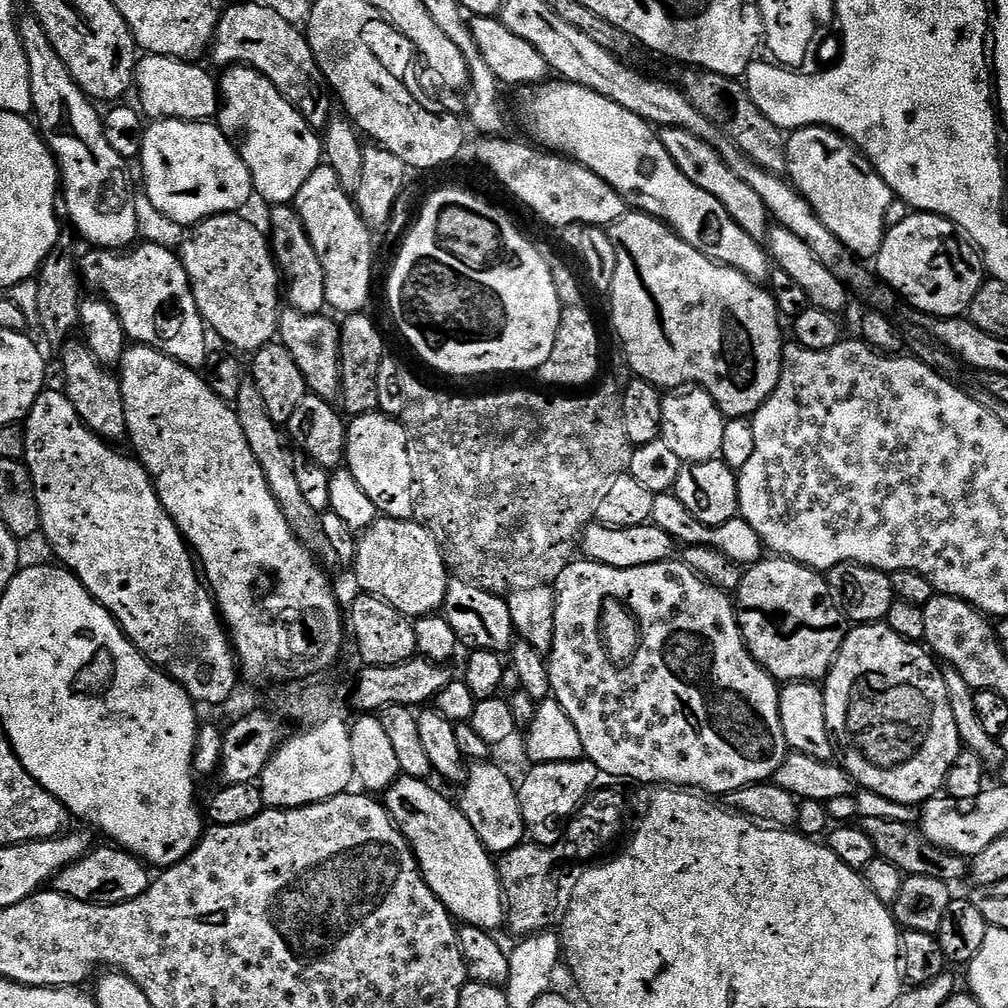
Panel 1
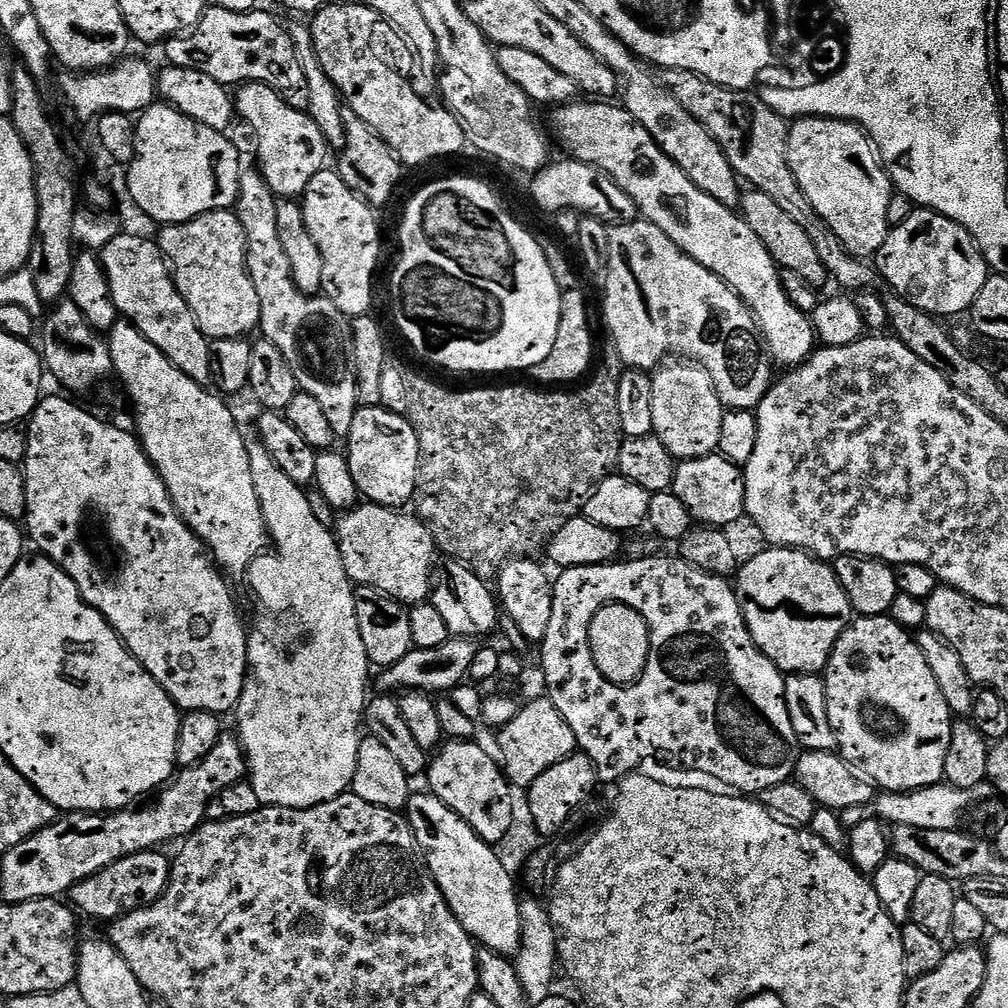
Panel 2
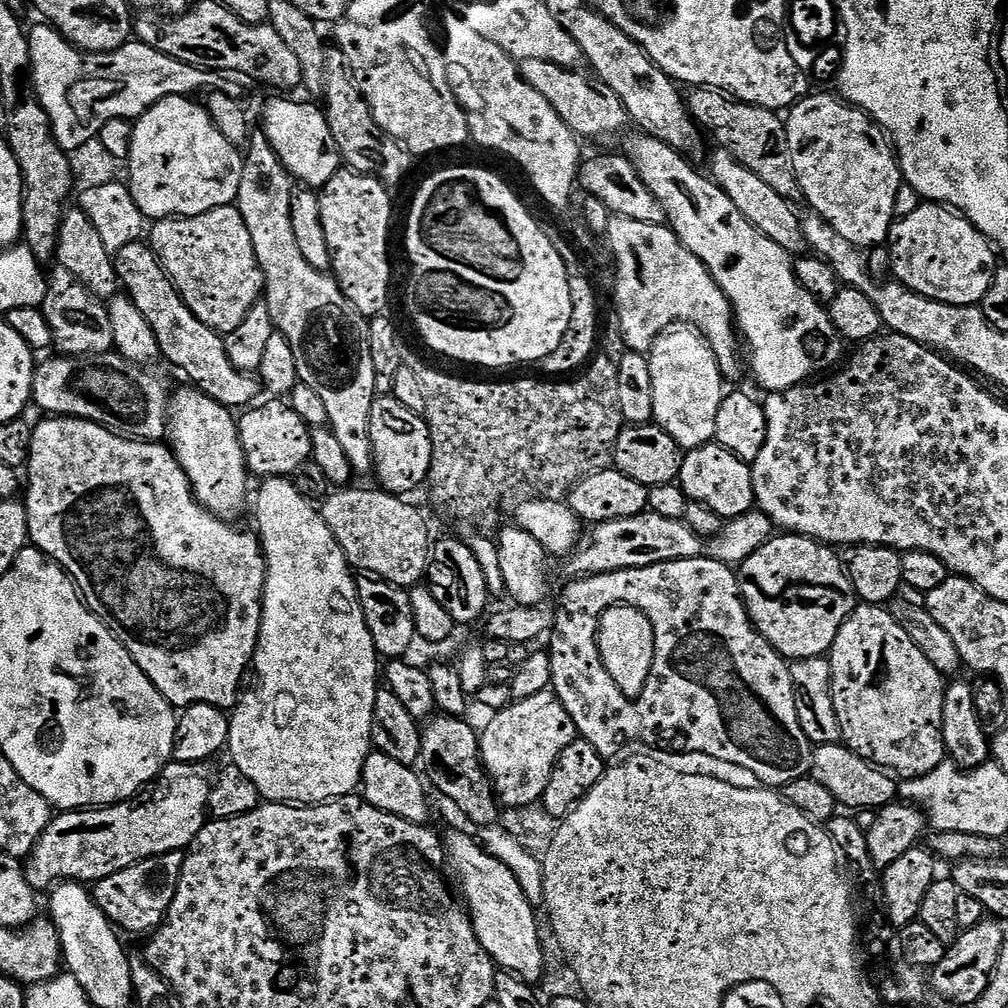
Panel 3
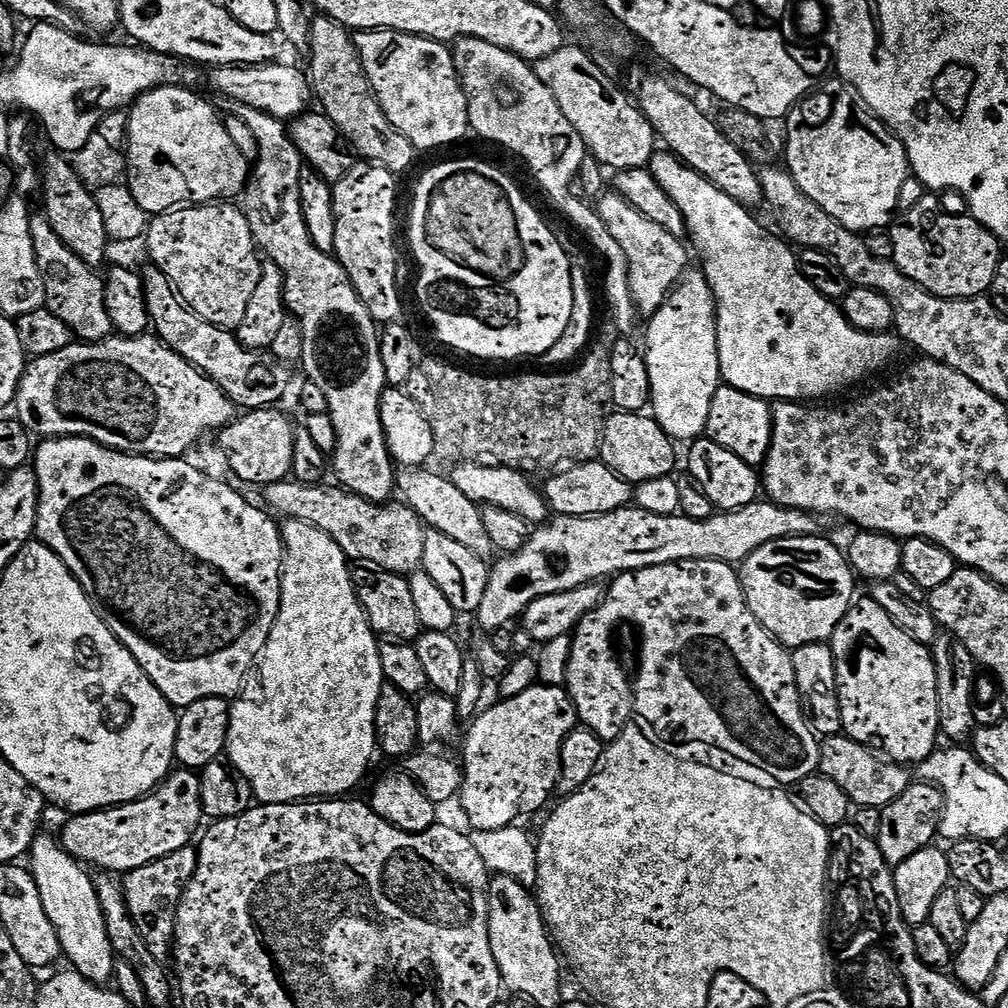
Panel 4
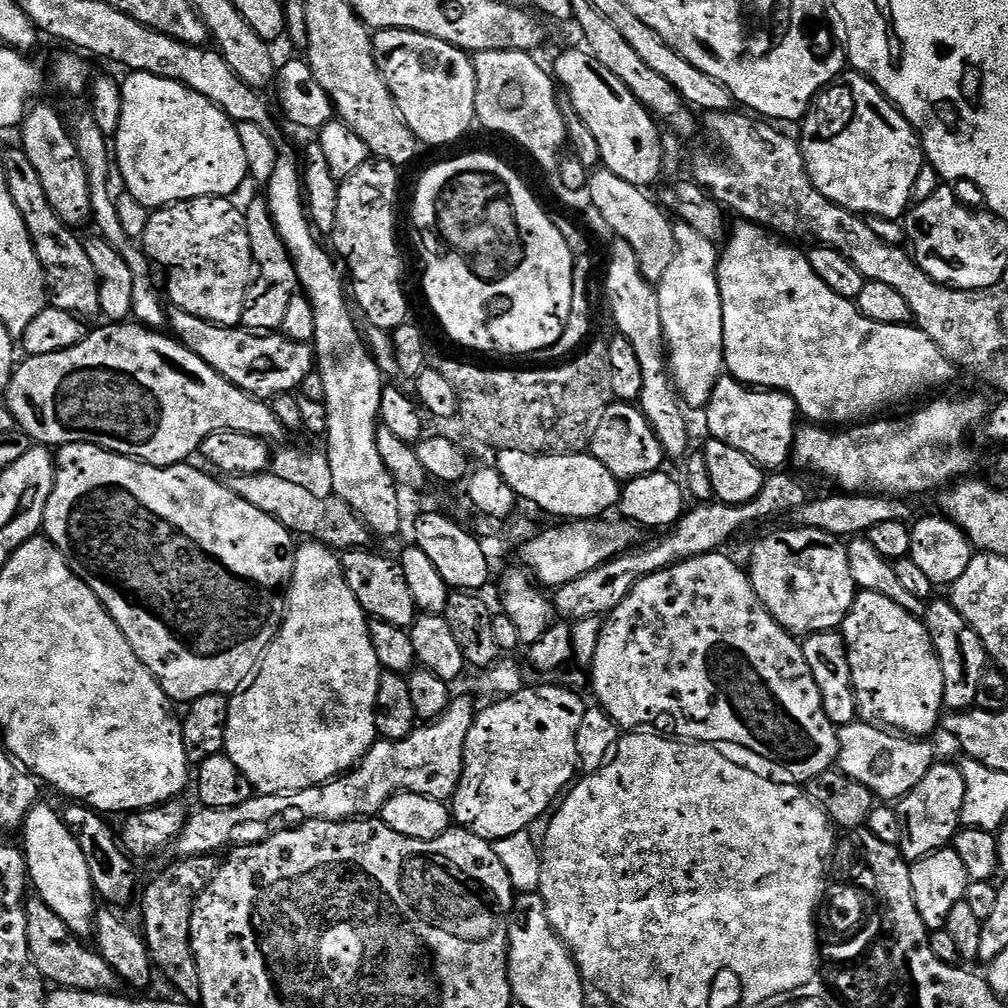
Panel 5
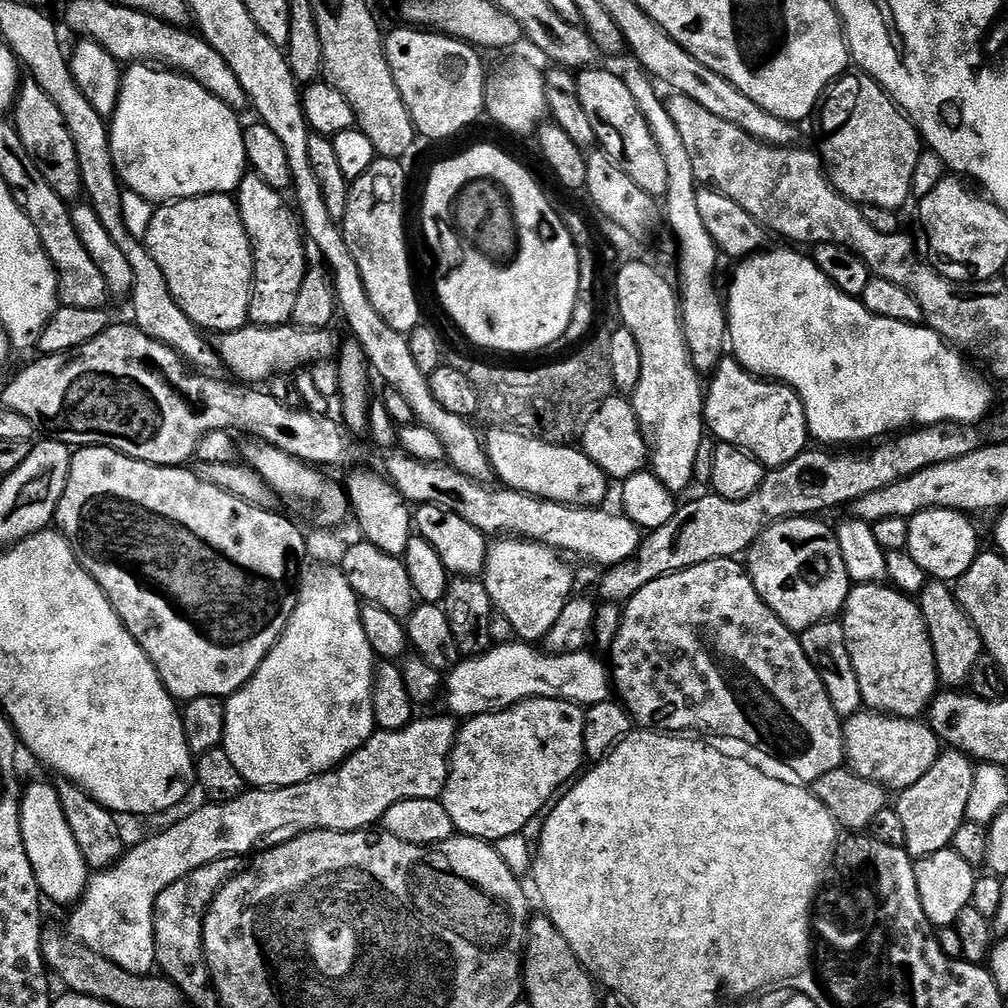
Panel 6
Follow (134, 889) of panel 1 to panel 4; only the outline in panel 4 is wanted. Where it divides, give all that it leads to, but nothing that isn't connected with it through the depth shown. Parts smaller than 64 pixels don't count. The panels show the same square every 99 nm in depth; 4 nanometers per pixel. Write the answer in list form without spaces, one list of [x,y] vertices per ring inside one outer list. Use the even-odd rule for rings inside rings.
[[[189,846],[182,850],[174,850],[166,858],[158,858],[146,866],[138,866],[132,872],[123,873],[122,883],[126,894],[126,906],[146,942],[150,946],[150,954],[161,958],[167,957],[173,951],[176,938],[176,911],[184,897],[187,887],[196,867],[197,849]]]

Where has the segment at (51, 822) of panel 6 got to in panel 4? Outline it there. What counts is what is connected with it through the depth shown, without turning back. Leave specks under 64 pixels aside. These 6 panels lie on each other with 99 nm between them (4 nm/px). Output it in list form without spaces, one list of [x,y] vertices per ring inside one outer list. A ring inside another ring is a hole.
[[[47,834],[36,837],[30,853],[31,860],[30,871],[36,879],[38,894],[42,894],[42,906],[46,906],[46,914],[50,922],[54,922],[54,930],[58,930],[60,948],[66,960],[68,956],[72,963],[69,965],[92,983],[107,985],[118,965],[118,957],[106,930],[106,918],[102,918],[102,906],[92,885],[92,876],[84,873],[85,865],[73,858],[58,843],[57,837],[55,840]]]

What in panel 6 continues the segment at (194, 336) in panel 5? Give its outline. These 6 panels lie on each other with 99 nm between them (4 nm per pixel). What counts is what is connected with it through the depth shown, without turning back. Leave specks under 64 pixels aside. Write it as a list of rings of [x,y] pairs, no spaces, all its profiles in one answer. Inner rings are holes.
[[[291,322],[281,324],[279,328],[261,328],[245,326],[225,332],[219,337],[218,356],[240,382],[267,381],[273,374],[291,373],[291,368],[299,364],[316,364],[319,360],[339,357],[342,351],[342,339],[331,327],[301,328]]]

